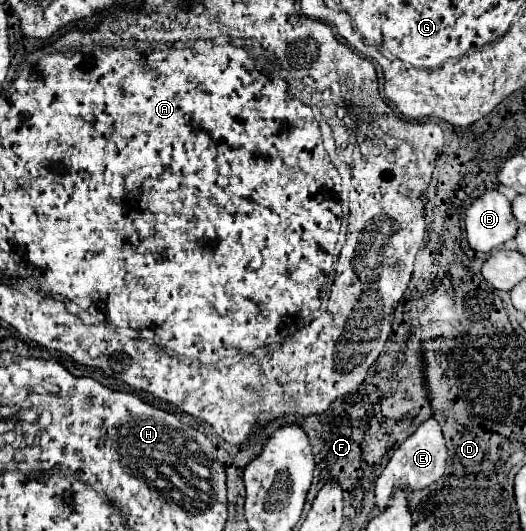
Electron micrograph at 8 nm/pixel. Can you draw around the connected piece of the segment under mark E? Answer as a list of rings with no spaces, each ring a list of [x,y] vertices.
[[[429,418],[395,450],[395,454],[387,462],[385,470],[377,478],[377,482],[375,482],[375,506],[379,510],[385,510],[397,488],[407,488],[411,492],[427,488],[429,484],[433,484],[437,478],[443,476],[445,460],[447,460],[447,446],[445,446],[445,438],[441,434],[441,426],[437,424],[435,418]]]

